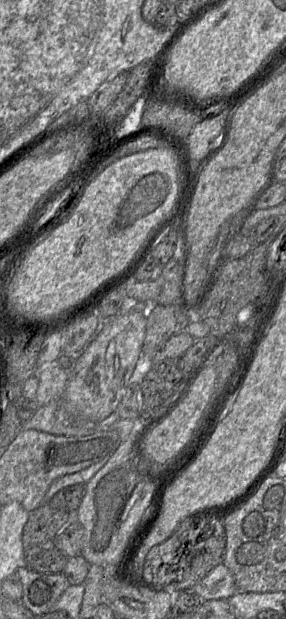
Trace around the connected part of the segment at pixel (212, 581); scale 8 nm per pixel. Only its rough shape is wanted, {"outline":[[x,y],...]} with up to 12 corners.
{"outline":[[225,564],[213,568],[192,591],[203,601],[238,592]]}

